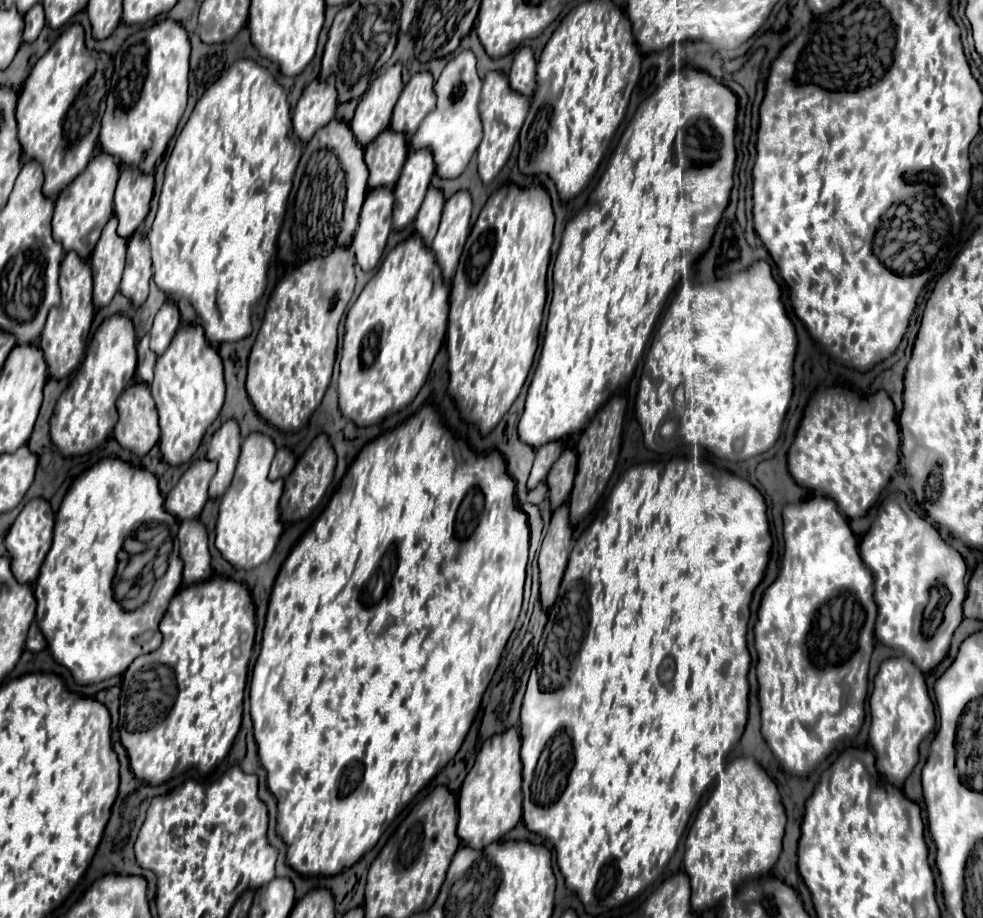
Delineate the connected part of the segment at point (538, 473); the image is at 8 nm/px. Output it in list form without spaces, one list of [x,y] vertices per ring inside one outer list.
[[[550,442],[536,450],[536,460],[532,466],[530,480],[528,480],[528,490],[534,490],[540,482],[546,480],[550,468],[554,466],[556,458],[560,458],[560,454],[562,454],[562,442]]]

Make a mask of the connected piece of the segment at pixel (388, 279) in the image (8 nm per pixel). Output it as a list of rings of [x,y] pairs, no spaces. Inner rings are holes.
[[[410,236],[386,256],[380,270],[364,286],[362,294],[346,316],[344,352],[338,378],[340,412],[346,420],[352,420],[360,428],[374,426],[386,416],[406,408],[418,396],[446,336],[448,294],[450,290],[448,286],[444,286],[440,266],[436,264],[434,254],[424,246],[420,236]]]

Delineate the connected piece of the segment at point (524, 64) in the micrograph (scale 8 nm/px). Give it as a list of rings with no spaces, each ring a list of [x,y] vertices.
[[[522,48],[514,62],[512,62],[512,70],[508,74],[510,86],[514,92],[524,94],[524,96],[532,96],[534,88],[536,88],[536,60],[530,48]]]

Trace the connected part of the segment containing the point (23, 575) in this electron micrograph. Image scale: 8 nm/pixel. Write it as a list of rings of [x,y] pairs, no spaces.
[[[32,498],[24,510],[18,514],[16,522],[12,524],[4,544],[6,550],[10,554],[10,562],[12,562],[12,572],[16,574],[18,582],[28,582],[34,584],[38,574],[40,574],[40,566],[52,546],[52,530],[54,530],[54,512],[50,508],[50,504],[42,498]]]

